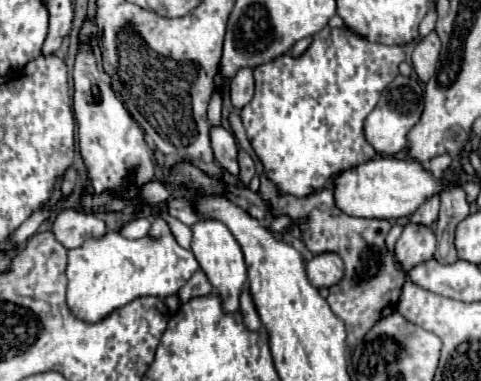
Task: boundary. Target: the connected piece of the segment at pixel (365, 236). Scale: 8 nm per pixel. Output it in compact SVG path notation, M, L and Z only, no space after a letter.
M254 155L256 161L256 171L262 179L258 195L262 201L268 203L268 215L270 219L276 219L280 215L290 215L300 231L302 231L302 241L312 253L326 253L334 251L342 257L344 261L344 277L340 279L338 285L330 287L328 295L328 305L334 311L334 315L346 325L348 331L348 349L354 349L356 343L370 331L370 327L386 317L392 315L398 307L400 291L406 281L406 273L396 265L394 255L388 251L384 239L390 231L390 221L376 221L376 219L358 219L342 213L336 207L334 201L334 187L324 187L322 191L316 191L314 195L308 195L306 199L296 199L292 195L280 195L276 187L266 179L262 171L260 159Z

